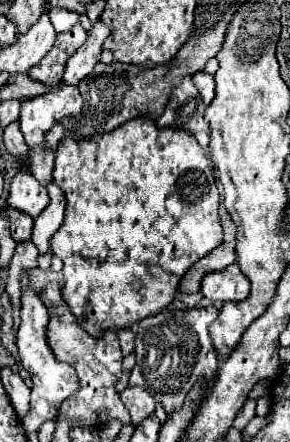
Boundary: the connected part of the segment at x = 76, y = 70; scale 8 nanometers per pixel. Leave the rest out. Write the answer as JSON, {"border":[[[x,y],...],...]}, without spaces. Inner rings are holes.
{"border":[[[101,22],[93,24],[93,30],[91,30],[87,42],[79,48],[79,52],[75,52],[73,58],[67,60],[67,68],[65,68],[65,74],[61,80],[63,84],[77,86],[95,68],[95,64],[101,58],[101,50],[103,50],[101,46],[109,34],[111,32],[105,24],[101,24]]]}

